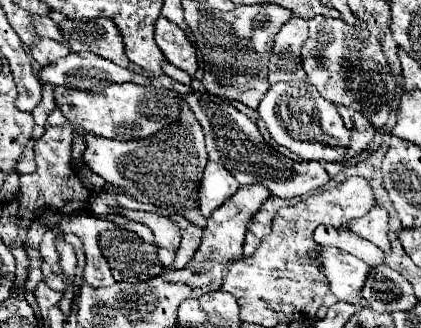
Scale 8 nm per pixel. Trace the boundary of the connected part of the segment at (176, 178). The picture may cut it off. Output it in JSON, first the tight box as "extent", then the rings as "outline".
{"extent":[84,101,208,229],"outline":[[[182,101],[182,117],[148,139],[114,141],[88,133],[84,161],[104,181],[118,185],[134,199],[142,203],[152,203],[162,209],[174,209],[190,223],[202,229],[206,227],[206,217],[200,213],[200,201],[198,201],[202,173],[208,163],[204,133],[202,127],[198,125],[198,119],[184,101]]]}

